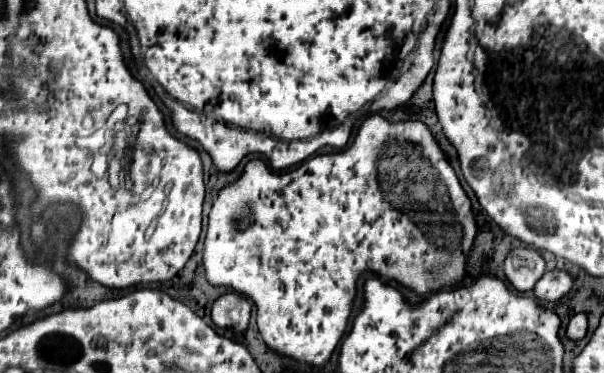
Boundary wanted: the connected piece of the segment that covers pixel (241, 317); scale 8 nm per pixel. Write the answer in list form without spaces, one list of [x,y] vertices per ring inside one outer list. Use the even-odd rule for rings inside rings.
[[[225,292],[211,306],[211,320],[223,328],[233,332],[243,332],[251,318],[251,304],[243,294]]]

